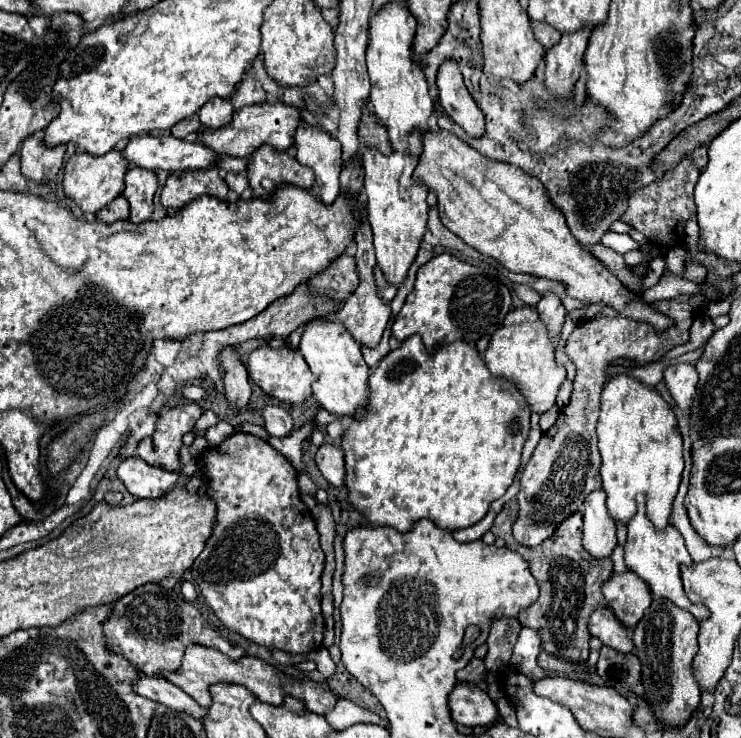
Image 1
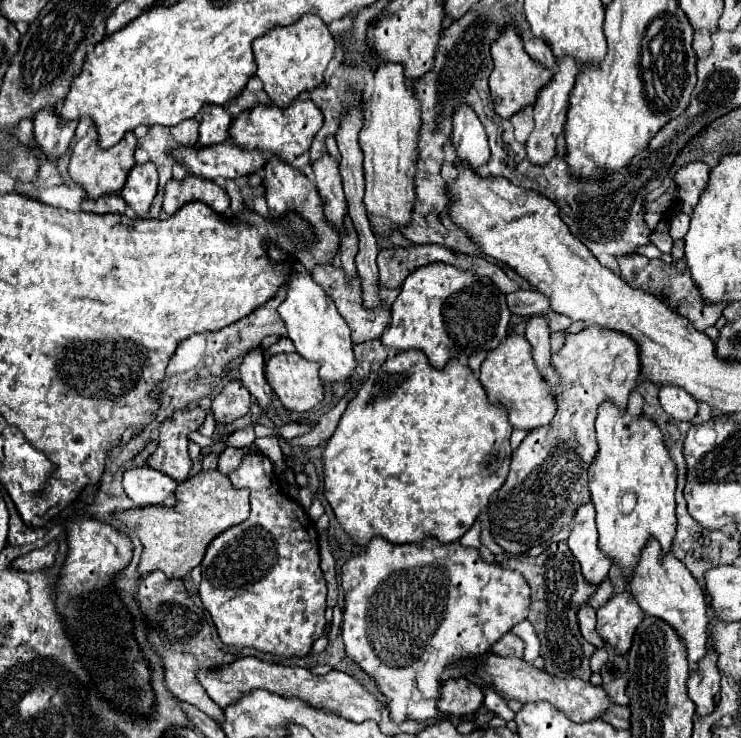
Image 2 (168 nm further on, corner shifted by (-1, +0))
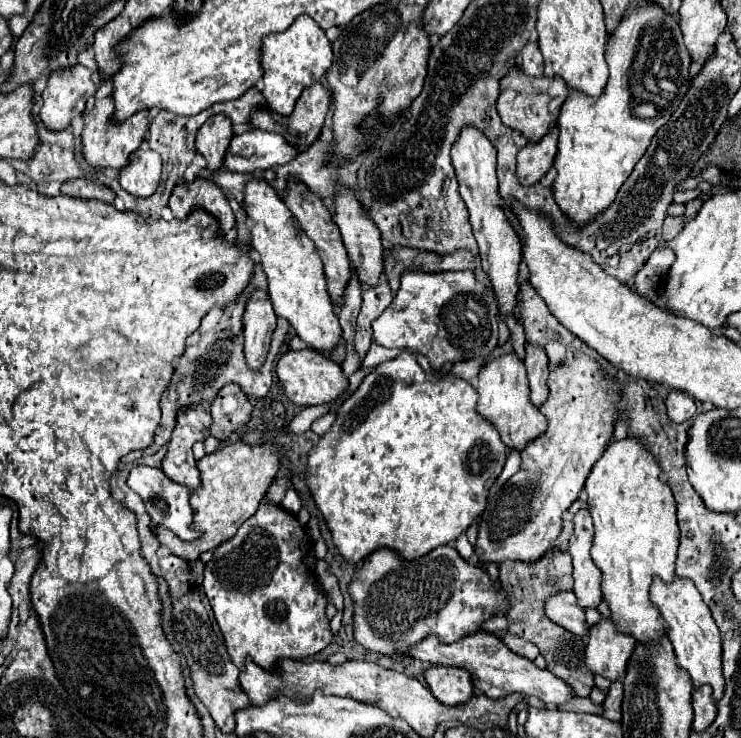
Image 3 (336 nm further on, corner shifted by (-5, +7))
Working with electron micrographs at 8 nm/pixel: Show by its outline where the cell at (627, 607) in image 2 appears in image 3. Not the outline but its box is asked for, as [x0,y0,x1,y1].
[585,617,635,681]

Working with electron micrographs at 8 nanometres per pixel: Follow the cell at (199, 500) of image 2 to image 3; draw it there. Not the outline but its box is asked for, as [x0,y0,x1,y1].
[153,441,279,561]

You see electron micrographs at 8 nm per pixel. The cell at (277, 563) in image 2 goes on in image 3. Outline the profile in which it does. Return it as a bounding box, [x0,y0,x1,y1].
[203,501,333,669]

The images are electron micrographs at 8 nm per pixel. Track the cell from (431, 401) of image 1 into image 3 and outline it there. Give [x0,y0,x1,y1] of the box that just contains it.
[307,351,509,563]

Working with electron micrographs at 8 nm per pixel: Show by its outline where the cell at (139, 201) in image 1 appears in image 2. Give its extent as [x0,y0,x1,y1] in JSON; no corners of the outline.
[121,162,157,218]

